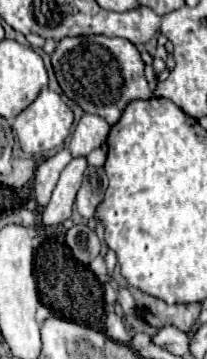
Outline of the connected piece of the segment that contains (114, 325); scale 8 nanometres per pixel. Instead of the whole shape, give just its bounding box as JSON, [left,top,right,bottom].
[106,313,128,343]

